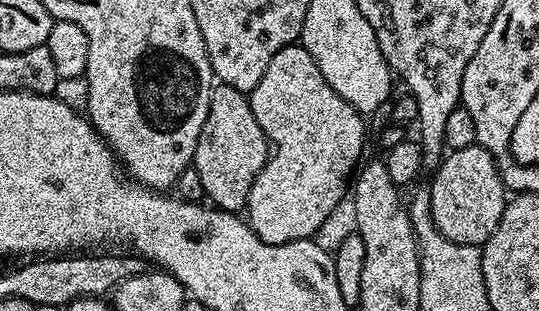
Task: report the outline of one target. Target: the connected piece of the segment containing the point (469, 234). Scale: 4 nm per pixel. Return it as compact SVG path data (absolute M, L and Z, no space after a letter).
M477 143L465 148L453 148L444 156L436 172L431 173L430 180L432 180L432 185L427 185L426 191L436 229L446 238L450 238L450 242L484 245L490 238L490 234L494 234L498 222L503 218L506 203L506 187L490 153Z

